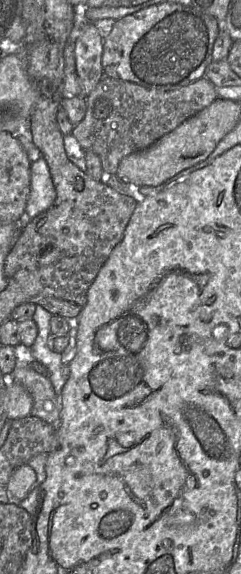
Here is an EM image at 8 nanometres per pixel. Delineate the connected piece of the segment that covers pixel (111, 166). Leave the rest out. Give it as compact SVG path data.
M104 76L96 88L85 98L87 105L85 116L74 126L72 134L84 151L89 150L99 156L104 176L114 175L124 157L152 146L185 120L208 107L217 97L216 87L205 77L178 89L155 91L130 81Z

